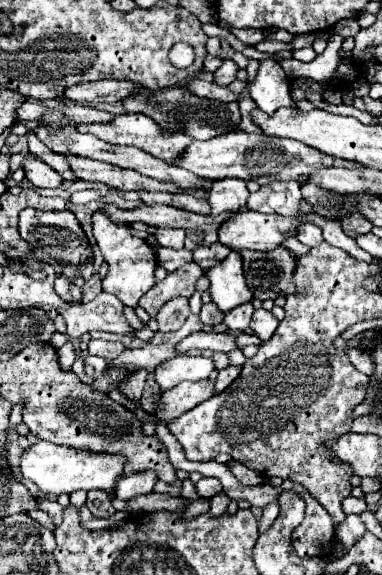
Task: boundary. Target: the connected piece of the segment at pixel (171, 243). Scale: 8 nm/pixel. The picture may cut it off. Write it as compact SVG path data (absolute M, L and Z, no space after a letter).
M158 228L154 232L156 240L164 248L174 248L180 250L184 246L184 230L174 230L174 228Z

